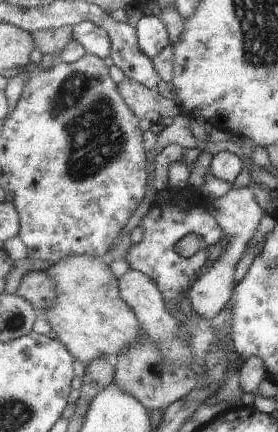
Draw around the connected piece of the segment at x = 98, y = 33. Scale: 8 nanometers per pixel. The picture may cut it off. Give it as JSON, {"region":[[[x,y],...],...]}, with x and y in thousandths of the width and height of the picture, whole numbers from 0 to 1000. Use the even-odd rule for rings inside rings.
{"region":[[[291,49],[263,63],[259,76],[263,88],[309,106],[324,125],[374,137],[403,130],[406,95],[396,74],[345,51]]]}

